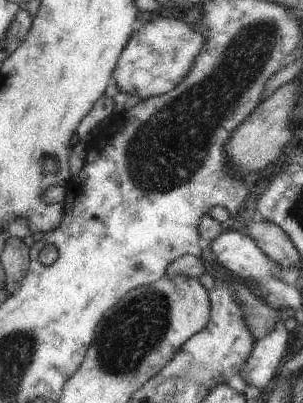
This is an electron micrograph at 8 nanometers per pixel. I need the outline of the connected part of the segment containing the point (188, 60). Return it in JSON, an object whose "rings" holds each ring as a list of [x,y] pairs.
{"rings":[[[157,16],[148,20],[138,32],[132,32],[122,48],[112,77],[118,92],[136,96],[140,100],[164,94],[174,88],[192,68],[198,52],[204,50],[204,34],[199,27],[176,18]]]}

